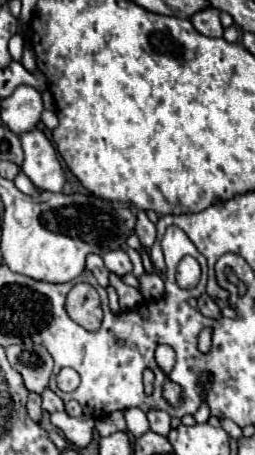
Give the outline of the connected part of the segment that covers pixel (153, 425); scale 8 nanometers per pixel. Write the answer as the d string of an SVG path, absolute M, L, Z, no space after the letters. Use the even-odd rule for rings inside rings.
M148 411L150 431L166 437L170 433L170 415L166 411Z

